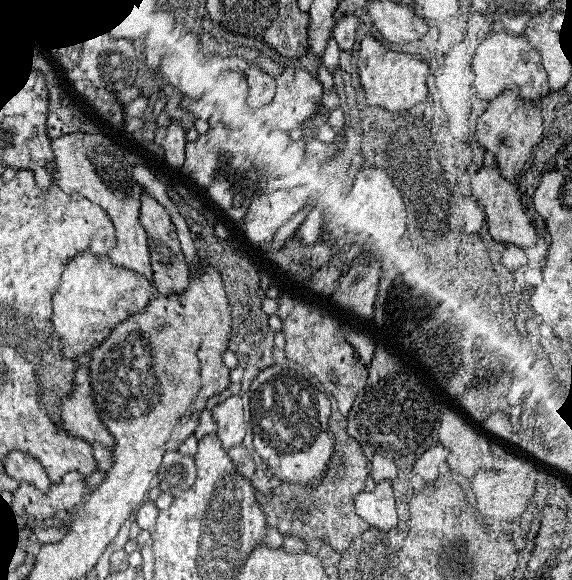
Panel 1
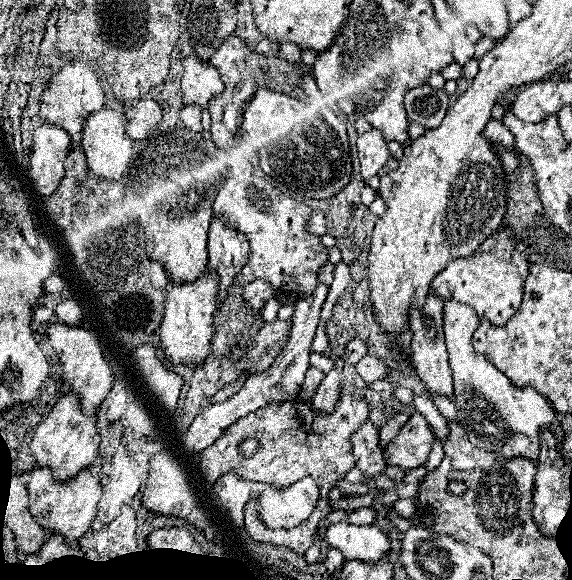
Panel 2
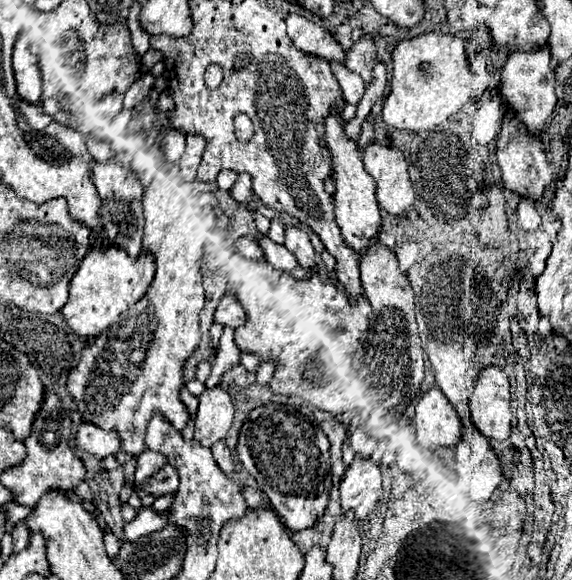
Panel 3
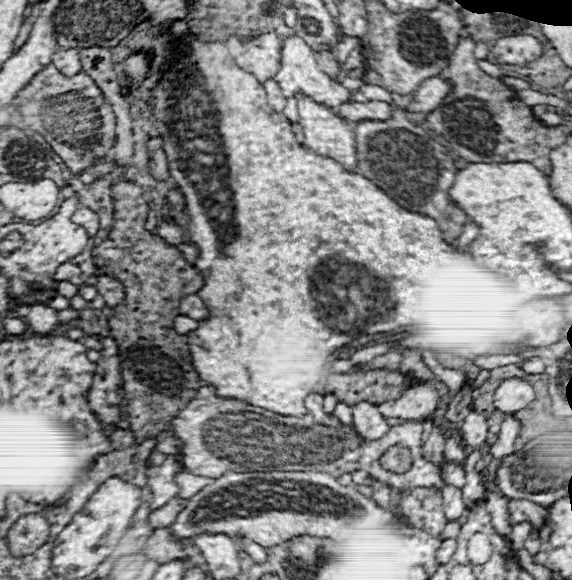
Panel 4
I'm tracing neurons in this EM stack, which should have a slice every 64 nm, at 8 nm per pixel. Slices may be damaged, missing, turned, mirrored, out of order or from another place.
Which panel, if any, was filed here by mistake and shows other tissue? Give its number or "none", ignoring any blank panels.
4

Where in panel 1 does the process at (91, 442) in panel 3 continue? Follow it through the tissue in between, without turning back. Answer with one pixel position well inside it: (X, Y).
(104, 461)

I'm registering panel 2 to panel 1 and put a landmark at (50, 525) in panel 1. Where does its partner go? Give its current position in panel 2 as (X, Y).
(564, 68)

